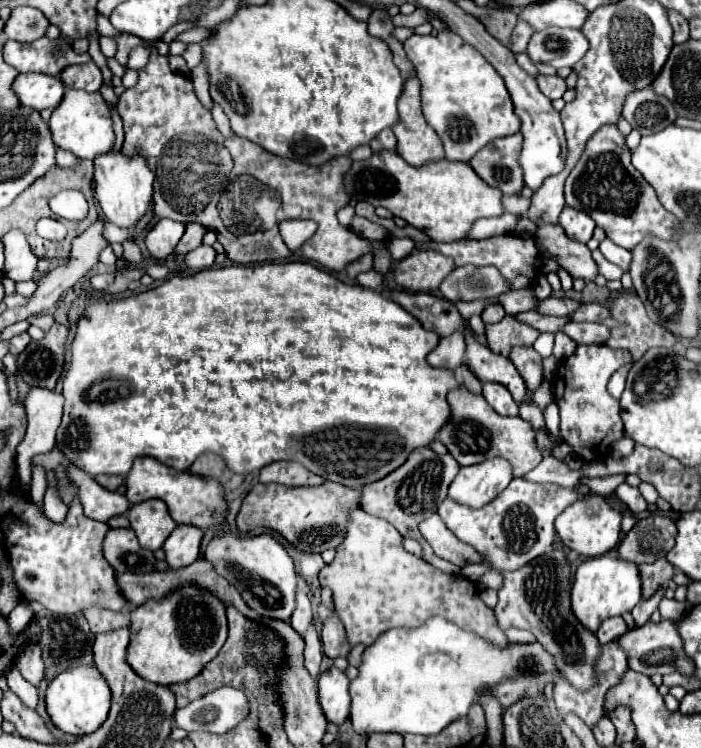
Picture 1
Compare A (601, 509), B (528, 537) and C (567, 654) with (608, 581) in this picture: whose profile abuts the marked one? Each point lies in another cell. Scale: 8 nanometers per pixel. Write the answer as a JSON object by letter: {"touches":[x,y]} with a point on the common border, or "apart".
{"A":{"touches":[600,555]},"B":"apart","C":{"touches":[571,608]}}

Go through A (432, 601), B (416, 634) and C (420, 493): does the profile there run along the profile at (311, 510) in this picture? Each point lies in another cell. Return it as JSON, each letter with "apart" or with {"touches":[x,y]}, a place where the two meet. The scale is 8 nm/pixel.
{"A":{"touches":[347,525]},"B":"apart","C":{"touches":[361,498]}}

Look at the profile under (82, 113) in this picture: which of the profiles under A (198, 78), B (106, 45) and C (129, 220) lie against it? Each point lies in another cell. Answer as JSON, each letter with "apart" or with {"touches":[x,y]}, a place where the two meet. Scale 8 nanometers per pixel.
{"A":"apart","B":"apart","C":{"touches":[101,153]}}

